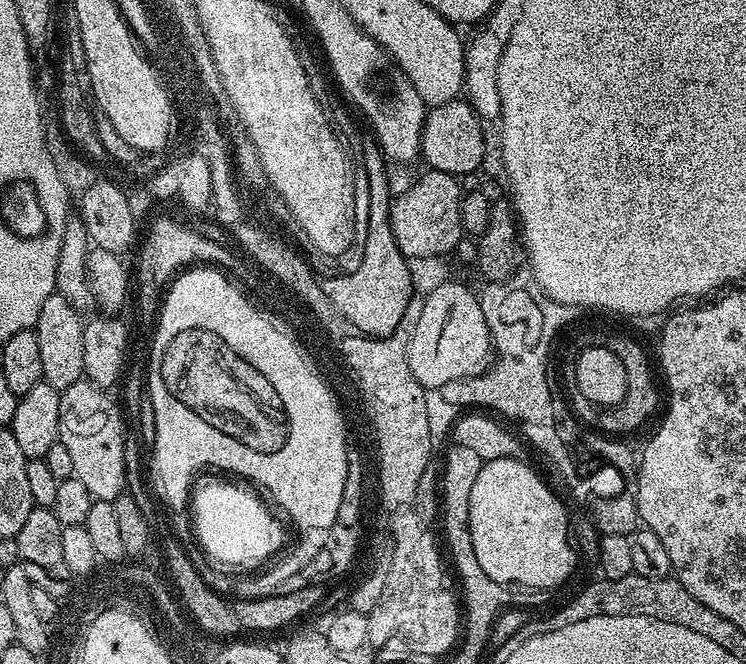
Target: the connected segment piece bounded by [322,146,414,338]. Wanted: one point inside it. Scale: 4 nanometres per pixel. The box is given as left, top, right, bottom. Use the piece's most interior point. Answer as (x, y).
(374, 297)

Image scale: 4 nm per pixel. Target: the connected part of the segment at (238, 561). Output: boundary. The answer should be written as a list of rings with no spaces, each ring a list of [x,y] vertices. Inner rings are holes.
[[[224,482],[204,485],[193,493],[193,510],[197,543],[207,557],[222,564],[254,568],[274,555],[284,542],[281,524],[252,493],[238,486]]]

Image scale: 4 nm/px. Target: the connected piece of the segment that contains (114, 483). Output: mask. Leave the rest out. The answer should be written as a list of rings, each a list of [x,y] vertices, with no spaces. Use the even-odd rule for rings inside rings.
[[[81,378],[78,382],[74,382],[74,386],[63,389],[60,394],[60,439],[58,441],[62,446],[66,446],[71,460],[74,462],[75,476],[86,485],[86,490],[90,490],[93,500],[117,500],[125,491],[124,488],[124,420],[120,417],[120,408],[114,401],[108,397],[109,393],[103,388],[99,388],[97,384],[92,384],[87,378]]]

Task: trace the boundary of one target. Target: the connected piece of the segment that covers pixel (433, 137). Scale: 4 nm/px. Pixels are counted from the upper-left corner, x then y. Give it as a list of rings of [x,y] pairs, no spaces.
[[[457,98],[427,109],[420,139],[420,156],[425,165],[457,178],[465,178],[480,168],[484,160],[484,128],[467,99]]]

